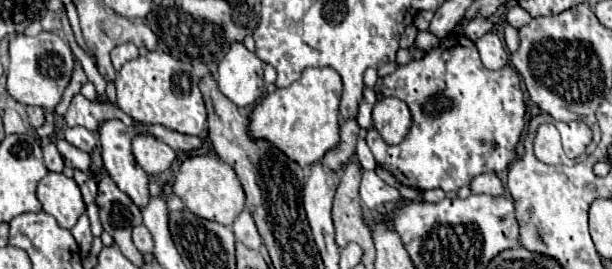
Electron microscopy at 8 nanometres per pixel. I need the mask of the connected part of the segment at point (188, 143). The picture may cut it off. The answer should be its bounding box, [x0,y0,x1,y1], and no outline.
[136,125,202,151]

